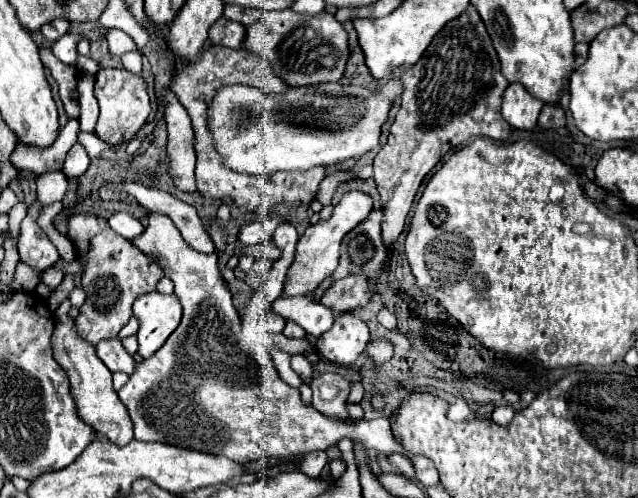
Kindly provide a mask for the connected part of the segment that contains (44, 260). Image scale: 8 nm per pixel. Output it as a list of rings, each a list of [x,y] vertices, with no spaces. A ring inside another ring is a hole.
[[[35,201],[29,207],[29,213],[21,223],[19,259],[37,271],[45,271],[59,259],[59,251],[55,249],[55,245],[49,241],[49,237],[37,225],[39,211],[41,211],[41,203]]]

